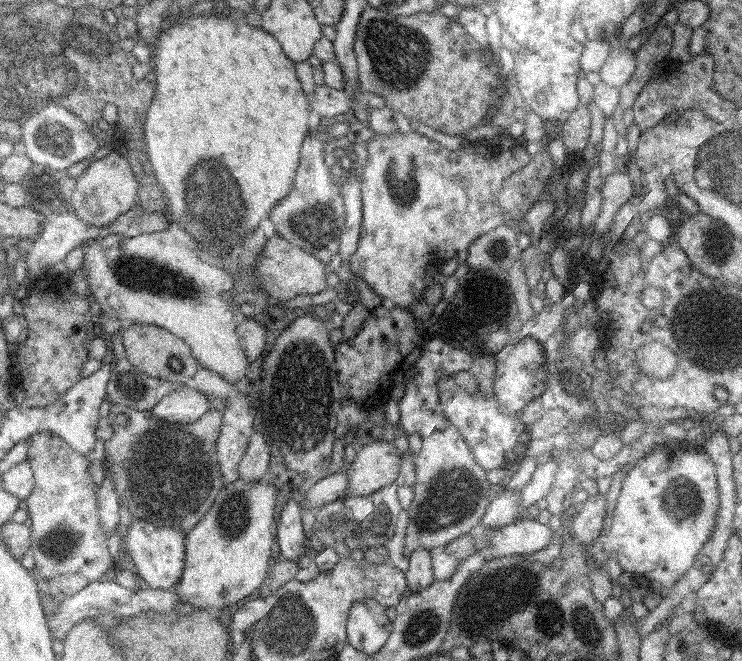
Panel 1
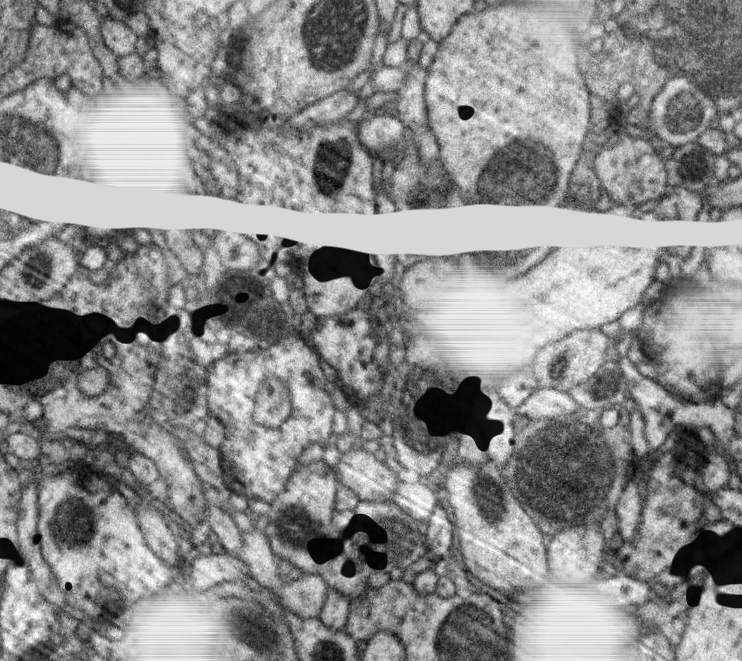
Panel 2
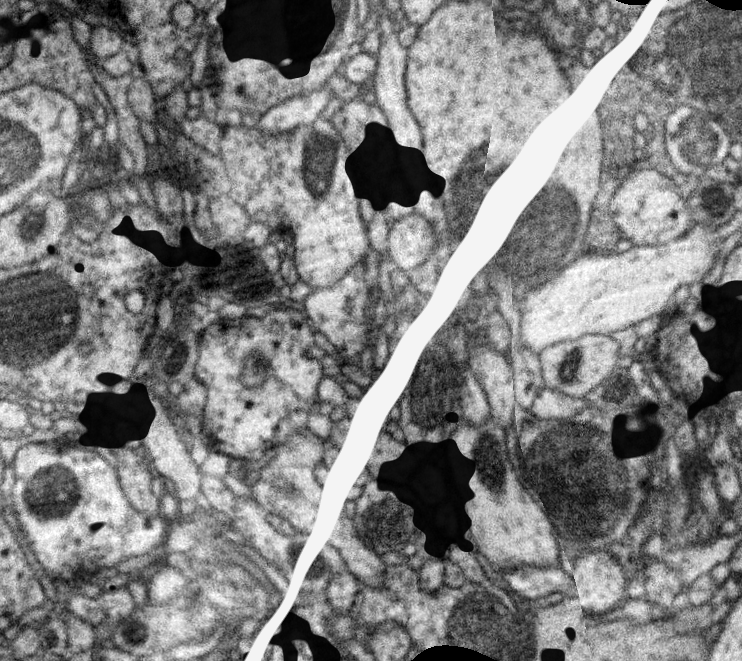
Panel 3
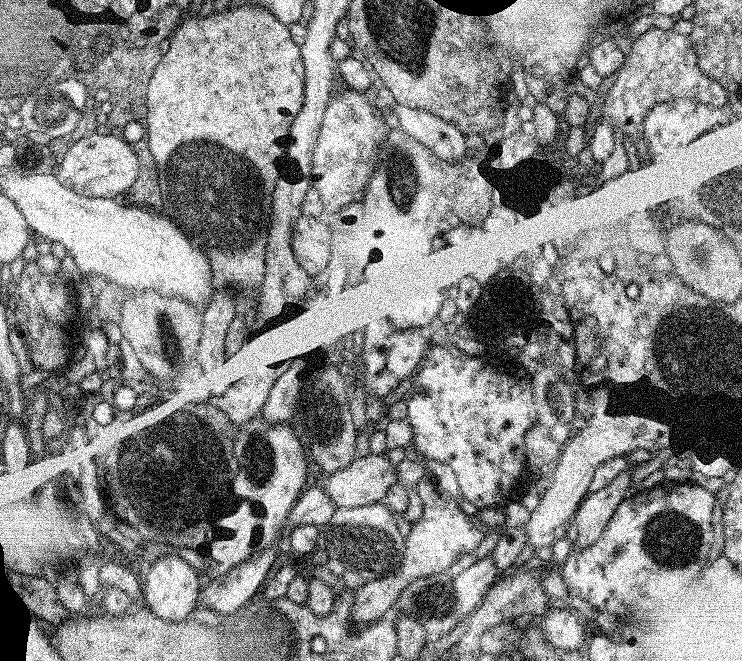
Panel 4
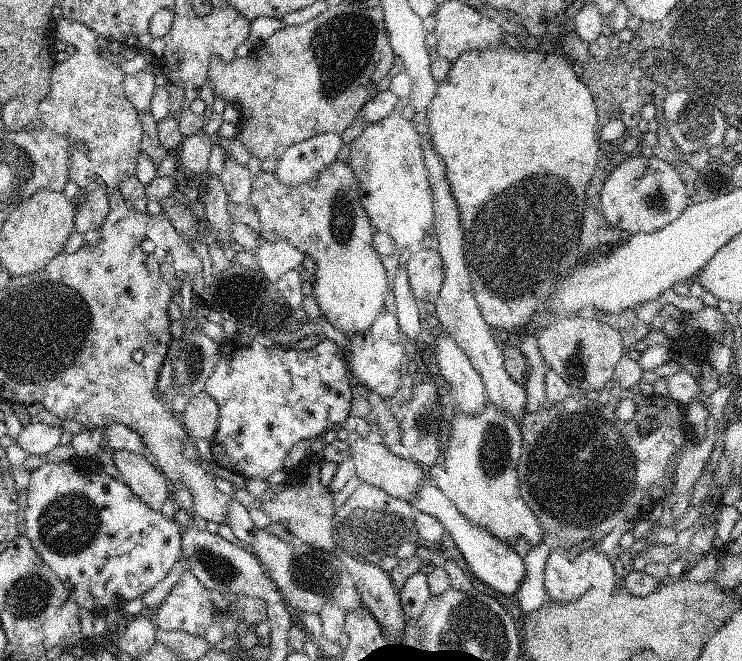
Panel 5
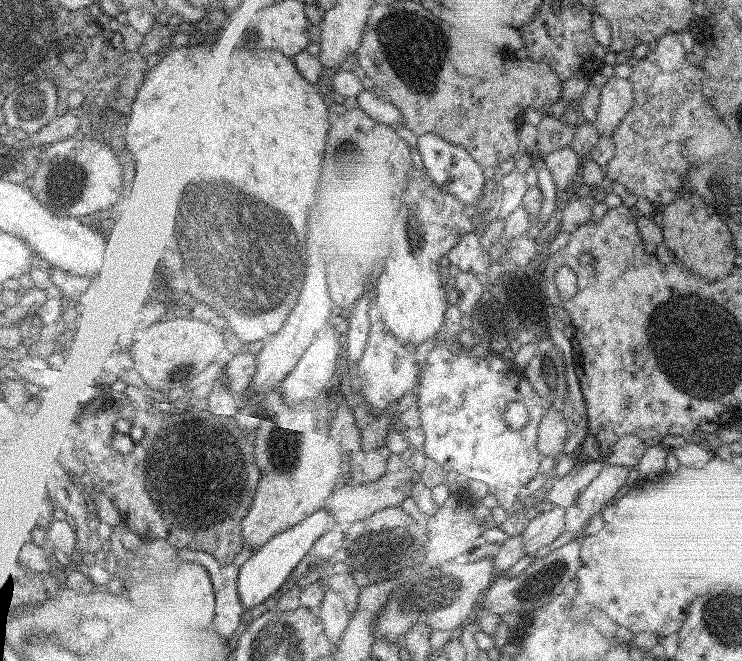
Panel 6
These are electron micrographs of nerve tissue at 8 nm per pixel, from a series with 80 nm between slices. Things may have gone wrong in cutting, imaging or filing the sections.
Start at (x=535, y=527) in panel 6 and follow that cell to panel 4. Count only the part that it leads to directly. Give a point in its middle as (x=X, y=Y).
(x=673, y=364)

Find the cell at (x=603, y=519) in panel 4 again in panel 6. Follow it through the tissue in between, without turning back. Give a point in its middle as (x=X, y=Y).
(x=597, y=496)

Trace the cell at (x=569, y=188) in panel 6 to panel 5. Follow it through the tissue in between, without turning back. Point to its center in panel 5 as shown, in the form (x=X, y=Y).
(x=195, y=152)

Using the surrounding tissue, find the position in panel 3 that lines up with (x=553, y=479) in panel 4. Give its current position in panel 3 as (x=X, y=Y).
(x=178, y=432)

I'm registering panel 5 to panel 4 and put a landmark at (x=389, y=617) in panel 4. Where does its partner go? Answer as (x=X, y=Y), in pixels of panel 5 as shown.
(x=350, y=595)

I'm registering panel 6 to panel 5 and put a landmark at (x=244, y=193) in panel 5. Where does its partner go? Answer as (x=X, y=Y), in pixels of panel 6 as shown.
(x=511, y=193)

